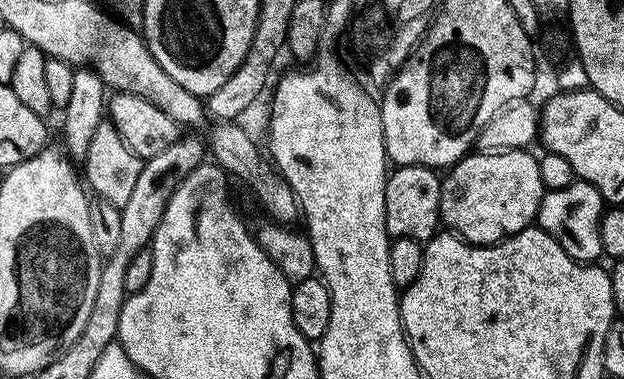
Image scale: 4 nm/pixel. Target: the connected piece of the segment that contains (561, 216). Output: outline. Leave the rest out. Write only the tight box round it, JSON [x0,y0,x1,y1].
[535,178,605,262]

